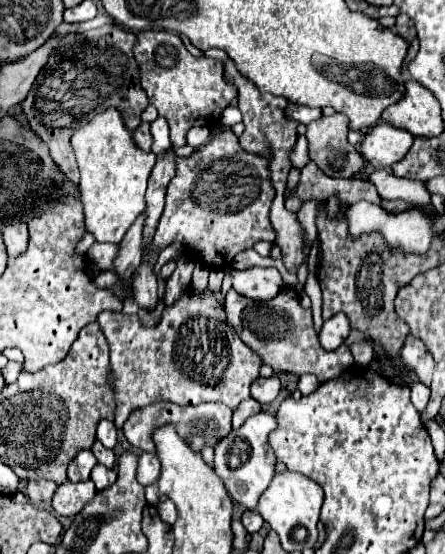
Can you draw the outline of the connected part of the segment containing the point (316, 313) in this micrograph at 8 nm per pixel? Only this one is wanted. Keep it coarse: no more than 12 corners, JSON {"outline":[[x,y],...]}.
{"outline":[[308,271],[305,293],[311,297],[315,331],[323,325],[321,289],[317,277]]}

